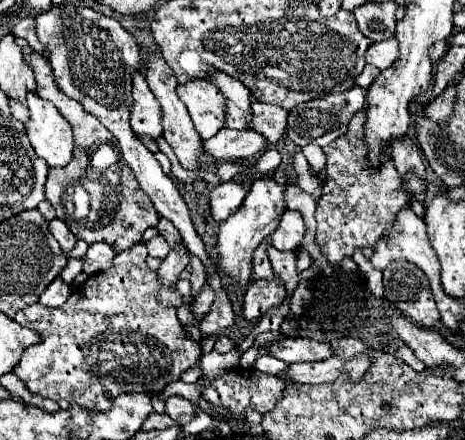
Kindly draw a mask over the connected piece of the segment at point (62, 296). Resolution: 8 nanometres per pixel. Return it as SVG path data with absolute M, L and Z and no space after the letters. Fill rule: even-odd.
M55 278L55 282L51 282L51 286L47 286L47 290L41 294L39 302L49 308L59 308L69 298L69 294L71 288L61 278Z

